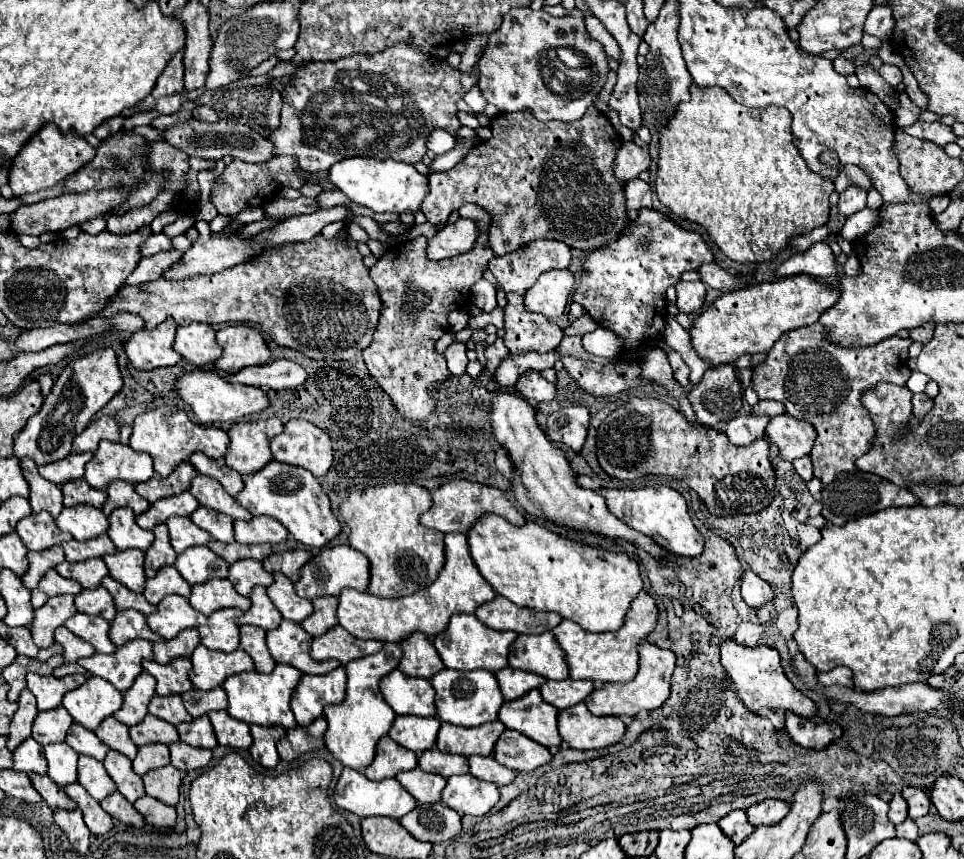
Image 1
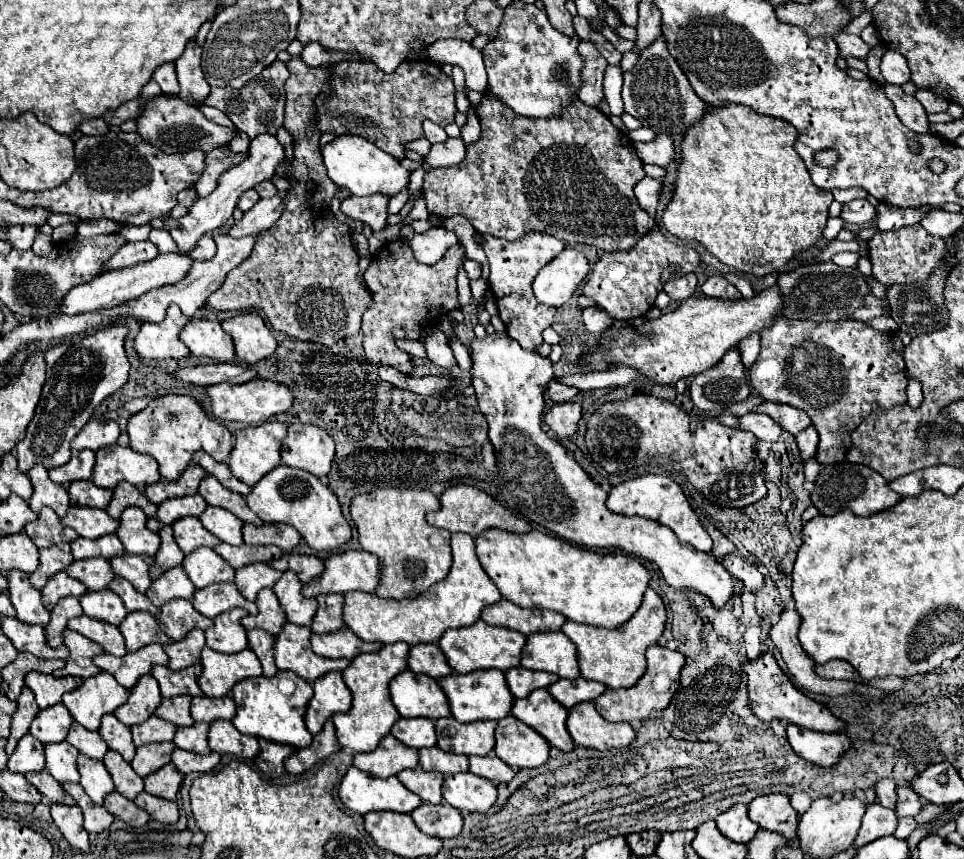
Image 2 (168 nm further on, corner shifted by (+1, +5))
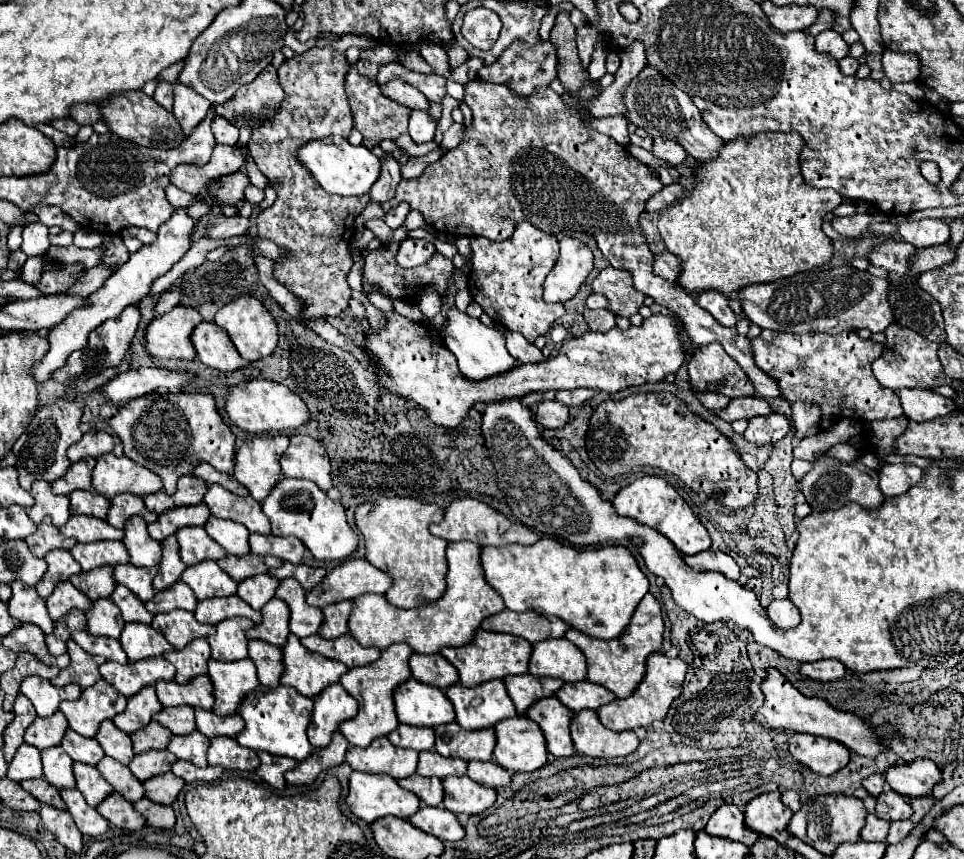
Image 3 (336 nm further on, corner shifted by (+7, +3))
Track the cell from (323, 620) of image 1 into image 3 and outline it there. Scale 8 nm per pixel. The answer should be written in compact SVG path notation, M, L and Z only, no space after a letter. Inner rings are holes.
M342 601L342 603L332 603L330 607L324 607L324 621L322 627L318 629L318 635L324 639L336 639L340 635L348 633L348 615L352 609L352 601Z

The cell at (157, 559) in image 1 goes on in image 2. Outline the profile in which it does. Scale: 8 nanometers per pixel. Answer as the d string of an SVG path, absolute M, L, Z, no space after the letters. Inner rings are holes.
M164 527L164 529L160 529L158 535L162 539L162 545L160 545L160 549L154 557L154 565L150 569L152 579L158 579L162 573L166 573L172 567L182 565L182 561L184 561L184 553L180 551L180 547L176 545L176 541L172 537L172 529Z

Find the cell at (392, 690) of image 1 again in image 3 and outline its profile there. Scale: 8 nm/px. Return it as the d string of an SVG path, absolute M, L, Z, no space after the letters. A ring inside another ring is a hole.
M412 677L404 681L396 691L394 691L394 703L396 703L396 715L400 723L406 725L422 725L422 727L436 727L442 723L452 723L454 721L454 709L452 703L446 699L446 695L428 683L414 681Z

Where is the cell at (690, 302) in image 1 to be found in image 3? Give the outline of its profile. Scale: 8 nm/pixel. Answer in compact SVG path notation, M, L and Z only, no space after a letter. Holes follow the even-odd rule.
M660 251L656 253L656 261L654 261L654 273L666 281L672 281L676 283L678 281L678 275L682 271L682 261L668 253L668 251Z

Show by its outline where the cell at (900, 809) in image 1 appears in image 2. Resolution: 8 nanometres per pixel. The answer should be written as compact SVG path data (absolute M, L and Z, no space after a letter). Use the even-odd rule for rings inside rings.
M880 779L874 785L874 791L876 791L878 803L882 807L894 809L894 805L896 805L896 781L892 781L892 779Z

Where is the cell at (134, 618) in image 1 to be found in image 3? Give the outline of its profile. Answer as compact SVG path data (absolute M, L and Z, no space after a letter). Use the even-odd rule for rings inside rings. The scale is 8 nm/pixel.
M126 623L120 635L120 643L130 661L158 657L166 651L174 651L174 647L164 639L164 635L160 635L146 623Z

